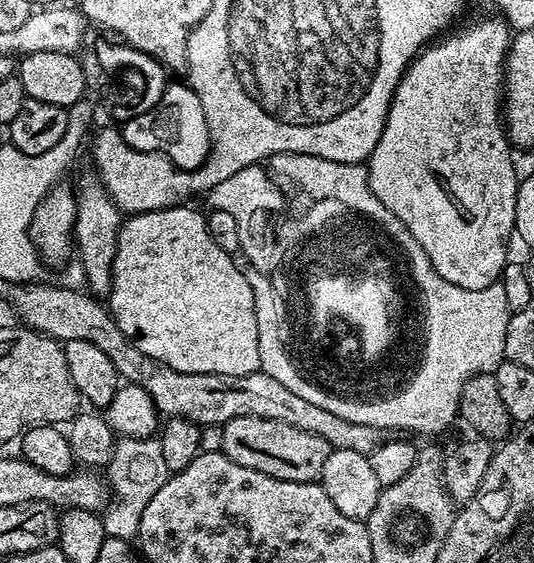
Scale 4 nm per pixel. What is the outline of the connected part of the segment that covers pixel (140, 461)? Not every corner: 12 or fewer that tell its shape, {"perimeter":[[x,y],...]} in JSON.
{"perimeter":[[121,437],[106,465],[107,537],[133,539],[170,475],[159,439]]}

